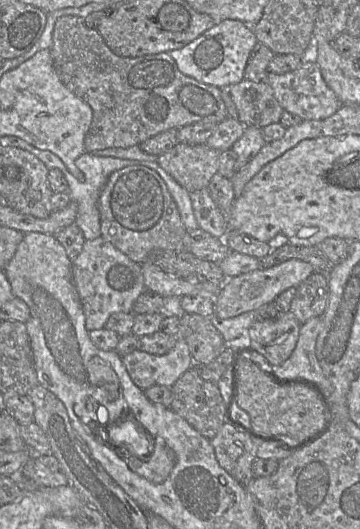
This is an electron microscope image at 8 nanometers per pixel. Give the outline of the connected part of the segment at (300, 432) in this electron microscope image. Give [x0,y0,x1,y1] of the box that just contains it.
[235,351,326,444]

